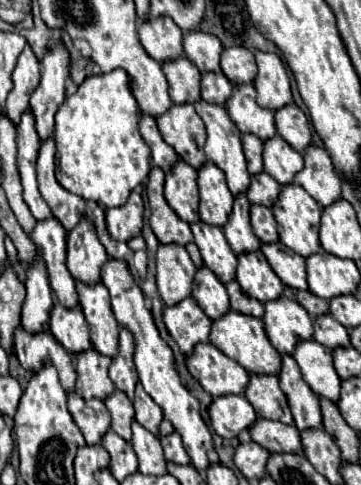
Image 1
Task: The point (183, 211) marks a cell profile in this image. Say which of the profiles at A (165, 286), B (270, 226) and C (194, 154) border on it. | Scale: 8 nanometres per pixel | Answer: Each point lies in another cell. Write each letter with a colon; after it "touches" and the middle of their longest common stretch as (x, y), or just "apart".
A: apart
B: apart
C: touches (188, 163)

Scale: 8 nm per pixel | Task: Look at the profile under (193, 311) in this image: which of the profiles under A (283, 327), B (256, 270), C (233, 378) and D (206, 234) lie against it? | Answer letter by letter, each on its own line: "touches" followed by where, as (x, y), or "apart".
A: apart
B: apart
C: touches (194, 345)
D: apart

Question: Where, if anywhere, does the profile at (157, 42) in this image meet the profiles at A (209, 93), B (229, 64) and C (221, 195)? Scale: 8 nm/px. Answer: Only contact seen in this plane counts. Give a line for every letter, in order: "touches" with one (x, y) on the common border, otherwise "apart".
A: apart
B: apart
C: apart

